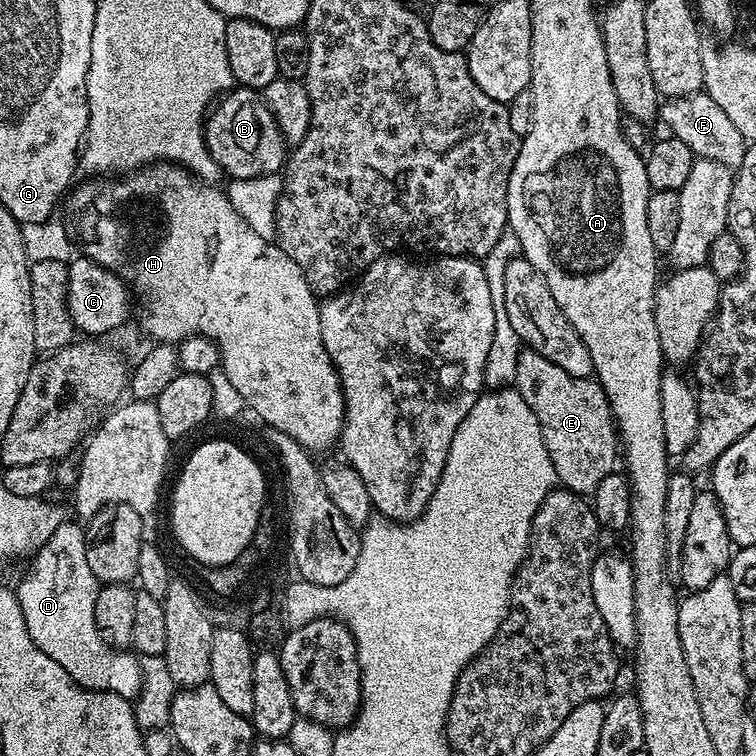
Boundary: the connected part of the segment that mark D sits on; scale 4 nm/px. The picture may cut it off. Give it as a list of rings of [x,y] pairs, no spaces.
[[[67,522],[58,526],[58,530],[50,536],[50,540],[43,546],[37,549],[31,557],[32,565],[28,568],[28,573],[20,580],[20,585],[15,585],[14,591],[18,598],[18,606],[22,606],[22,618],[26,622],[26,630],[30,630],[30,638],[34,642],[34,646],[38,646],[38,650],[42,650],[42,654],[50,654],[50,658],[54,658],[54,662],[58,662],[58,666],[62,666],[62,670],[66,670],[66,674],[70,674],[70,678],[75,684],[81,684],[83,688],[89,688],[95,692],[113,692],[119,696],[126,696],[129,698],[139,697],[140,687],[143,684],[143,674],[140,669],[140,661],[131,651],[114,648],[107,644],[102,638],[102,634],[98,630],[98,626],[94,622],[94,598],[96,597],[96,589],[98,581],[94,570],[90,570],[90,561],[86,559],[86,546],[88,545],[88,537],[85,529],[80,528],[73,522]]]

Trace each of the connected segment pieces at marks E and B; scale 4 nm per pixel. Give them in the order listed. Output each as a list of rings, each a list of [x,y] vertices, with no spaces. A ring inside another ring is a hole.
[[[525,347],[518,354],[514,390],[523,398],[526,406],[534,410],[534,418],[538,418],[542,442],[550,454],[550,462],[554,462],[557,481],[578,496],[591,497],[592,492],[598,490],[598,482],[602,482],[602,478],[613,472],[618,464],[616,421],[612,419],[612,407],[608,405],[600,381],[595,378],[574,378],[566,374],[562,366],[554,366],[550,358],[542,358],[542,354],[533,348]]]
[[[236,86],[219,97],[218,103],[207,113],[204,141],[210,158],[214,158],[221,173],[232,180],[276,174],[286,164],[286,145],[278,122],[274,114],[270,114],[263,95],[255,88]]]

